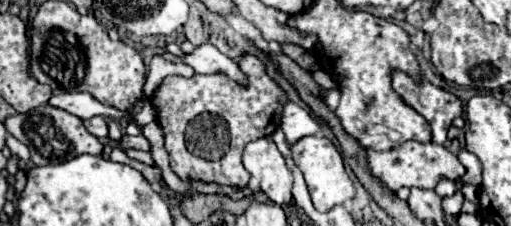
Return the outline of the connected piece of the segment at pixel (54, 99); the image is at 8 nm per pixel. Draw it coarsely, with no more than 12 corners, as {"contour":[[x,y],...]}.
{"contour":[[61,92],[49,104],[81,120],[99,114],[121,118],[119,112],[101,104],[89,92]]}

